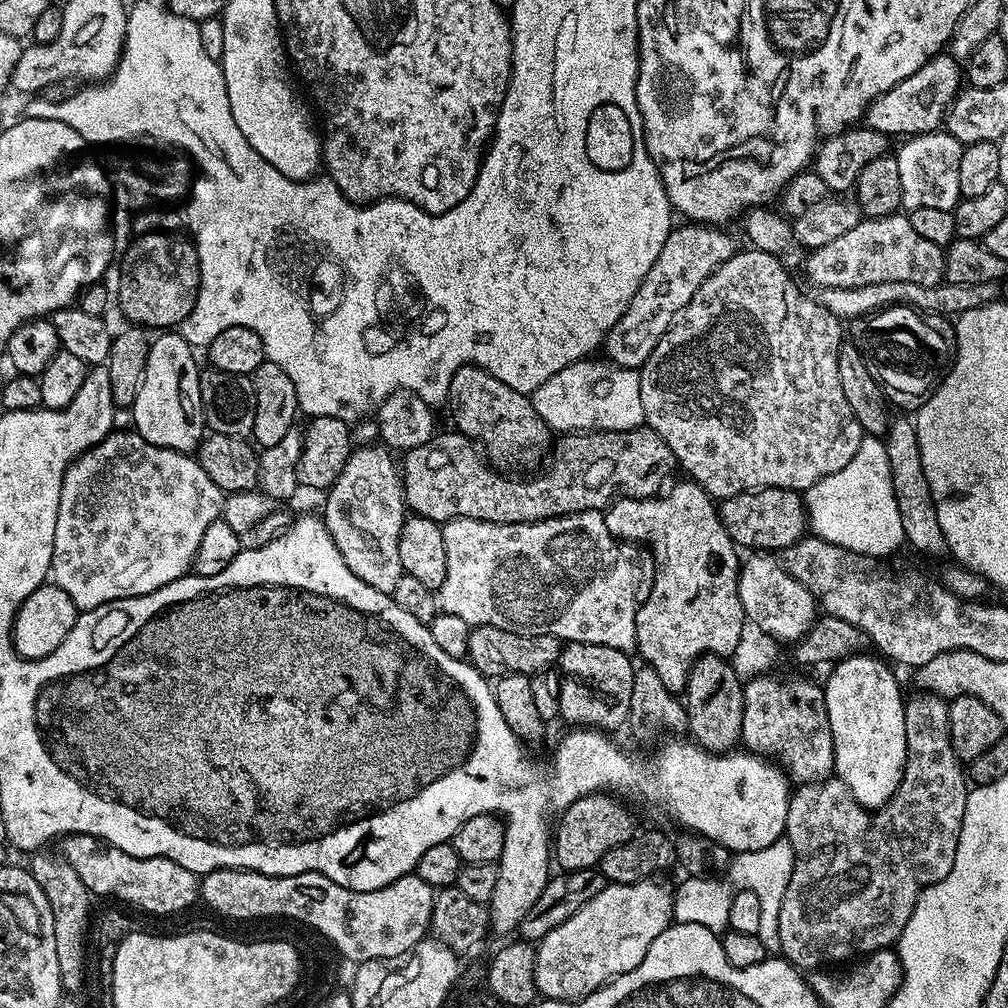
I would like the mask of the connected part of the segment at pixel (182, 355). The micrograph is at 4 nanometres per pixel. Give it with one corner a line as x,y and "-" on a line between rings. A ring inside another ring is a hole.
164,330
159,333
160,336
151,341
148,346
148,357
146,358
146,374
142,378
142,390
138,390
138,398
134,398
130,409
132,415
131,427
142,438
146,438
146,442
154,442
154,446
166,446
166,450
178,450
179,452
186,452
189,454
195,453
200,447
200,441
206,435
206,425
204,423
204,411
202,410
202,394
200,393
200,373
202,371
201,365
196,365
197,353
194,351
192,345
186,342
186,338
180,335
176,330

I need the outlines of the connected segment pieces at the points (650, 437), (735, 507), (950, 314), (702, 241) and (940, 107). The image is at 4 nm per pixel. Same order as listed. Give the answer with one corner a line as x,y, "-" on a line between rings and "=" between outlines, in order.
647,426
621,432
561,435
551,449
548,469
529,480
496,476
497,469
470,437
455,430
443,432
433,436
426,446
402,456
405,505
415,515
437,522
474,518
495,524
533,524
575,512
604,510
616,500
657,495
678,468
670,446
=
757,488
755,490
746,490
742,494
734,494
733,496
727,496
725,500
719,501
718,511
720,514
720,520
724,524
726,534
730,534
732,543
736,545
737,549
744,550
744,548
752,548
748,550
759,550
764,554
776,554
785,548
789,548
794,542
803,540
806,533
809,531
808,527
808,509
804,506
804,497
795,488
=
878,282
872,286
854,286
843,288
821,288
818,299
821,306
830,310
841,322
851,322
859,316
868,316
871,312
878,312
882,308
892,308
901,304
904,308
915,308
929,316
955,318
966,310
981,308
984,304
991,304
997,299
995,283
991,284
950,284
941,282
934,286
918,286
918,282
=
684,222
673,227
672,233
662,242
662,254
658,254
658,262
650,266
650,274
638,286
634,298
630,298
630,306
626,306
626,314
618,318
616,325
610,330
602,345
607,359
618,368
644,367
646,358
654,354
654,346
666,334
666,330
676,320
676,315
694,298
698,286
710,278
710,274
722,262
726,262
738,251
738,244
723,227
711,224
=
941,54
926,61
922,70
910,74
898,86
886,90
866,109
867,127
883,132
889,138
911,138
924,132
937,131
945,123
948,108
962,88
962,64
951,54

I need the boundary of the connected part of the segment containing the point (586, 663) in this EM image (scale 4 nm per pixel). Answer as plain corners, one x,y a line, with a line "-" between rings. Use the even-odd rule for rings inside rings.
568,642
561,647
558,671
562,690
560,691
559,719
565,720
568,726
595,728
597,730
613,730
621,724
627,725
630,714
630,696
633,693
636,668
632,664
633,657
622,650
614,650
601,644
583,644

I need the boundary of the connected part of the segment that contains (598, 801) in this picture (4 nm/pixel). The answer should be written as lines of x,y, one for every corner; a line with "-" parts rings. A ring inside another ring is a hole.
596,792
593,796
583,796
559,813
558,821
554,828
554,864
560,872
573,872
574,870
586,870
599,865
600,859
606,854
606,850
614,850
614,846
622,846
638,831
638,825
632,821
632,816
620,804
621,801
615,795

